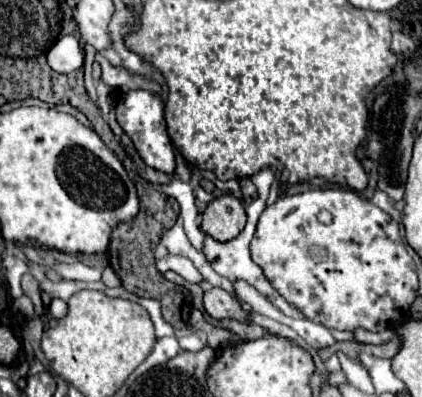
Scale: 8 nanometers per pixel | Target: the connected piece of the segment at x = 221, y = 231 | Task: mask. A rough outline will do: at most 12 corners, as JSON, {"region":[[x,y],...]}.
{"region":[[215,197],[203,211],[203,231],[217,241],[237,237],[245,205]]}

